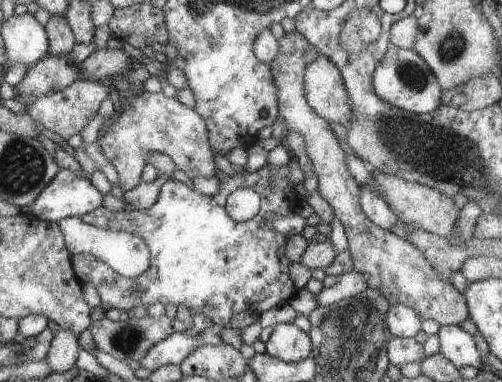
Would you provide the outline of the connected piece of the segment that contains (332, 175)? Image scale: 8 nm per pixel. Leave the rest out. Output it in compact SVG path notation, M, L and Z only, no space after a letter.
M297 31L285 32L278 38L278 43L279 54L268 62L277 89L278 118L284 124L286 138L290 132L299 132L303 136L305 154L309 156L317 174L317 192L331 205L334 216L345 228L354 270L361 274L367 288L378 291L390 305L403 303L415 310L422 319L431 318L441 325L461 324L469 317L464 294L441 278L413 243L373 224L361 210L359 197L364 190L348 169L346 153L341 149L330 122L321 118L306 99L305 69L319 56L317 49Z

